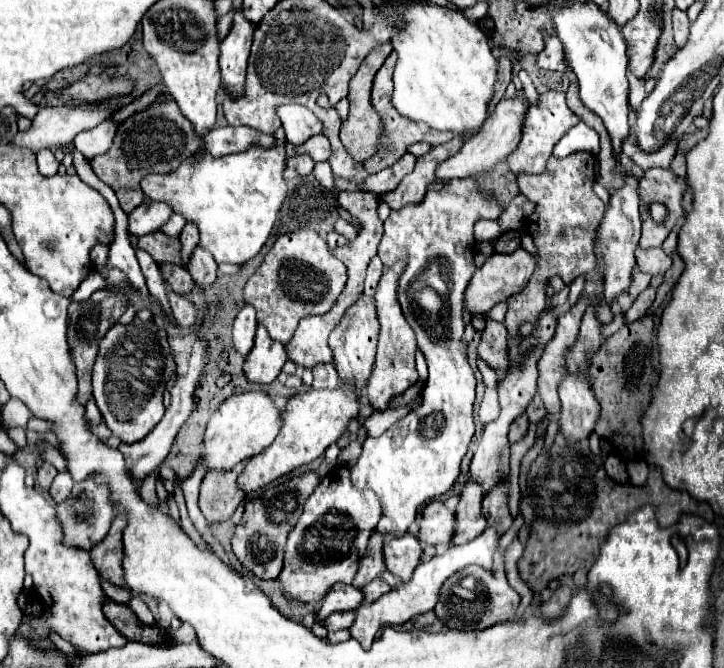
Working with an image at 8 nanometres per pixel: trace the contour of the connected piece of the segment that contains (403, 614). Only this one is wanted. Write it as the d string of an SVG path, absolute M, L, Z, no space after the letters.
M487 528L481 536L477 536L475 540L463 544L463 546L451 546L447 548L445 552L433 556L427 564L419 564L413 572L413 578L409 582L405 582L399 590L391 590L389 594L381 596L379 600L371 602L371 604L361 604L357 608L357 620L355 624L351 626L351 636L363 646L363 648L371 648L377 632L381 628L387 628L387 626L399 626L403 622L407 622L409 618L417 616L417 614L423 614L423 612L429 612L433 610L433 606L437 604L437 598L439 598L439 588L443 586L443 582L459 572L461 568L469 566L469 564L477 564L477 566L483 566L483 568L491 568L491 558L493 558L493 550L497 548L499 544L499 536L493 528Z

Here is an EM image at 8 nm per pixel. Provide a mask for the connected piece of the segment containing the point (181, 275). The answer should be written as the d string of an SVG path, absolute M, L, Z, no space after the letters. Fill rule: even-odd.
M159 264L159 270L161 270L165 282L169 284L169 288L175 290L177 294L187 294L193 288L193 278L183 266Z

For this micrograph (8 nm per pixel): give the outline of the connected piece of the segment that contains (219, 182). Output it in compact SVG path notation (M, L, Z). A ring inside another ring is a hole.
M279 128L275 132L277 146L271 150L251 148L247 152L223 156L223 158L211 158L209 154L203 154L201 158L187 158L183 166L177 166L171 170L171 174L147 174L141 182L141 190L147 198L155 202L165 202L171 206L175 214L181 214L187 222L195 224L199 234L199 246L203 250L209 250L215 262L227 262L227 264L245 264L251 260L265 244L273 230L273 222L277 220L281 202L287 196L287 186L283 180L285 170L285 150L283 150L283 138L285 132Z

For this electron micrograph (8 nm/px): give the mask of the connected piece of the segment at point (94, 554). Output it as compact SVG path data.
M115 516L111 530L107 532L107 536L89 550L91 554L91 562L97 568L99 576L115 586L123 586L123 568L121 568L121 560L123 560L123 542L121 542L121 534L125 528L125 518Z

